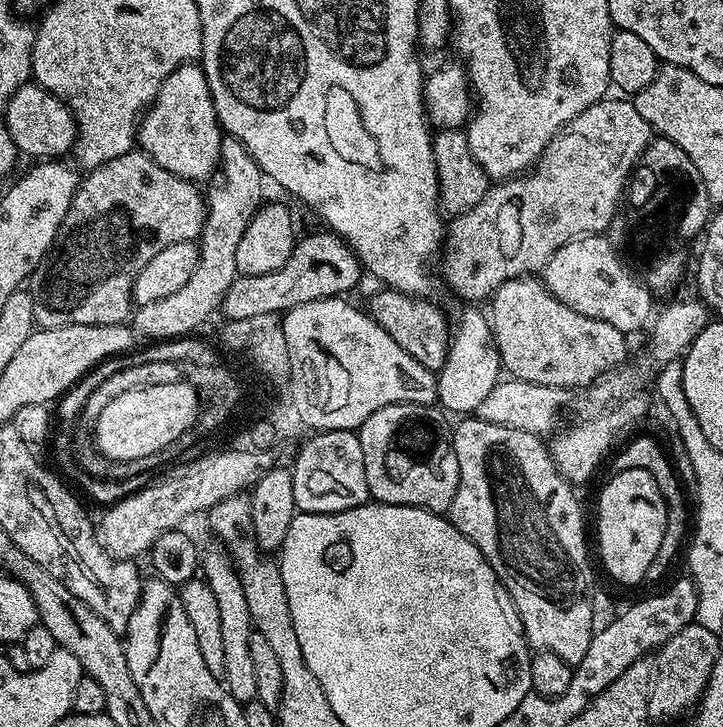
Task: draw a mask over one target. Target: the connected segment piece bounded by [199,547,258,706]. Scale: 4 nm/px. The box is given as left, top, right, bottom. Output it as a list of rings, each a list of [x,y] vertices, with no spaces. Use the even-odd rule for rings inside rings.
[[[219,547],[212,548],[201,555],[199,571],[202,579],[210,586],[214,598],[218,601],[218,623],[222,629],[222,658],[224,675],[222,683],[232,697],[241,706],[256,699],[258,694],[257,678],[254,675],[253,659],[250,655],[250,638],[253,634],[252,615],[246,602],[246,590],[242,590],[240,575],[236,573],[236,565],[232,563],[227,551]]]

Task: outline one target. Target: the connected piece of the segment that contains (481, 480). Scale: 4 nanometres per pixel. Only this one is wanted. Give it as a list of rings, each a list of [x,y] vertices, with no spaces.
[[[464,418],[457,428],[451,429],[452,445],[454,454],[458,458],[458,490],[454,494],[454,502],[448,507],[446,513],[453,526],[462,530],[478,550],[490,562],[490,566],[496,571],[496,577],[500,580],[500,585],[508,591],[518,614],[522,618],[524,636],[533,649],[541,652],[549,652],[551,656],[557,656],[560,660],[565,660],[567,664],[578,665],[582,658],[586,656],[586,646],[590,646],[592,641],[592,622],[590,606],[592,605],[592,564],[588,561],[588,544],[584,541],[584,512],[580,509],[580,504],[576,501],[573,485],[565,480],[564,475],[556,468],[552,461],[552,454],[549,445],[543,439],[526,430],[514,430],[510,426],[494,426],[494,422],[486,422],[479,418]]]

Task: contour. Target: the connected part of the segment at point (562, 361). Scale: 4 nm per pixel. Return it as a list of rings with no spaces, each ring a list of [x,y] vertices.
[[[535,275],[519,276],[510,282],[502,282],[502,286],[498,286],[498,290],[492,293],[491,304],[492,340],[496,343],[503,371],[513,380],[577,390],[587,384],[595,385],[601,378],[619,369],[619,364],[628,356],[625,333],[610,326],[610,322],[598,322],[598,318],[586,318],[586,314],[570,310],[570,306],[558,302],[558,298],[554,298],[554,294],[550,294],[544,285],[543,279]]]

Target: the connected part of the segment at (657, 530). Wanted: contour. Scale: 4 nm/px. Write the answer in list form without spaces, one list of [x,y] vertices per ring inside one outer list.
[[[627,468],[621,472],[613,471],[612,477],[604,484],[600,492],[600,501],[596,504],[596,540],[600,543],[600,560],[604,568],[620,584],[636,584],[647,577],[650,562],[662,546],[662,538],[668,525],[668,507],[658,490],[658,482],[646,470]]]

